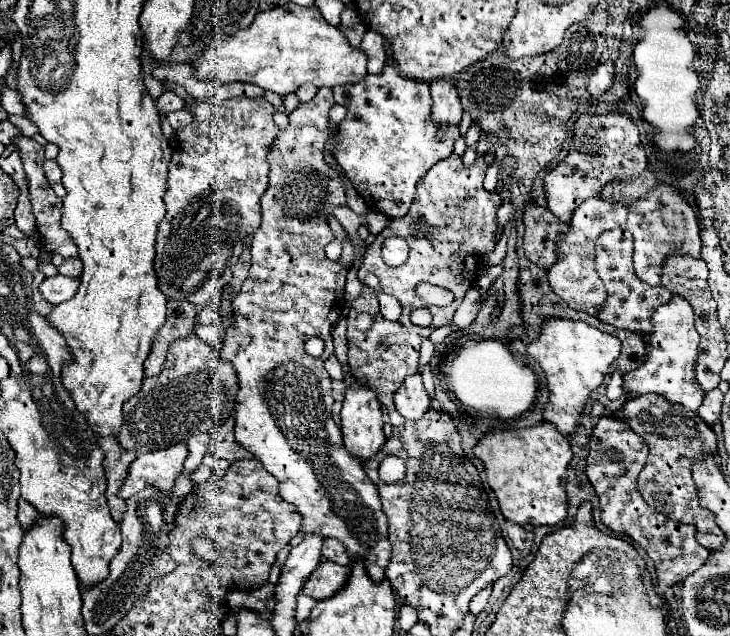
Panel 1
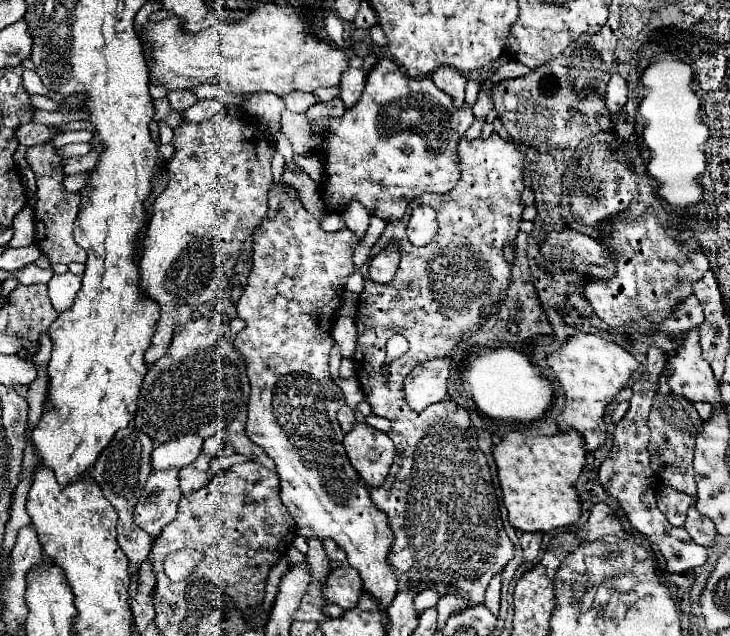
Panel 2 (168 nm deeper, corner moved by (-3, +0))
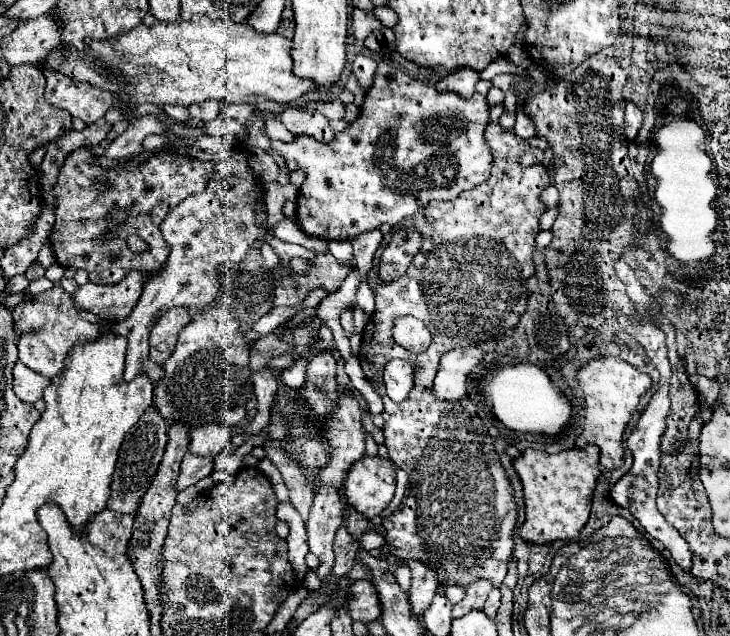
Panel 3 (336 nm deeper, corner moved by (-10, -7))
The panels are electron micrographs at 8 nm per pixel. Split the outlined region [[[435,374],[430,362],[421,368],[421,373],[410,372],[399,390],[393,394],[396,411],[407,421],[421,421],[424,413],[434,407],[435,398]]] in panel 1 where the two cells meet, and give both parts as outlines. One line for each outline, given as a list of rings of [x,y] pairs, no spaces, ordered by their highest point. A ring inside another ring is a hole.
[[[430,362],[427,363],[423,368],[421,368],[421,376],[423,378],[422,383],[424,384],[424,389],[427,391],[428,396],[431,398],[431,406],[434,407],[434,404],[436,404],[436,398],[435,398],[435,374],[432,371]]]
[[[410,372],[399,390],[393,394],[393,401],[396,411],[407,421],[421,421],[424,413],[432,408],[431,398],[424,389],[422,376],[418,372]]]

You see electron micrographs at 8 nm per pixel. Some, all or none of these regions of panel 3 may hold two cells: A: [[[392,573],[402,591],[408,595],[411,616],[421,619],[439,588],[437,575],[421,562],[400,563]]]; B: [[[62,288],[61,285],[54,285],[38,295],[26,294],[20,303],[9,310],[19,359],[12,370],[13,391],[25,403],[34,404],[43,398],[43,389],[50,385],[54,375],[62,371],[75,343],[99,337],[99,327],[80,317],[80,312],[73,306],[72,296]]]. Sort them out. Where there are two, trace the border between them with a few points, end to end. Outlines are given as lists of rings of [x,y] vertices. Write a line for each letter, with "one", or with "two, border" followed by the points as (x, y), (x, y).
A: two, border (407, 564), (411, 572), (408, 594)
B: two, border (19, 361), (35, 370), (50, 378)

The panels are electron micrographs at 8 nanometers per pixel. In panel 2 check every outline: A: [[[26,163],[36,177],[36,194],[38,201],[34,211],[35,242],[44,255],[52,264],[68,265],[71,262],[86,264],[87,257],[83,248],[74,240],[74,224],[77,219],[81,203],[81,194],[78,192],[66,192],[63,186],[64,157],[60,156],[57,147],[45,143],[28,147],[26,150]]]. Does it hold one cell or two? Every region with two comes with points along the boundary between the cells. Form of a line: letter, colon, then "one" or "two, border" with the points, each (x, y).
A: one

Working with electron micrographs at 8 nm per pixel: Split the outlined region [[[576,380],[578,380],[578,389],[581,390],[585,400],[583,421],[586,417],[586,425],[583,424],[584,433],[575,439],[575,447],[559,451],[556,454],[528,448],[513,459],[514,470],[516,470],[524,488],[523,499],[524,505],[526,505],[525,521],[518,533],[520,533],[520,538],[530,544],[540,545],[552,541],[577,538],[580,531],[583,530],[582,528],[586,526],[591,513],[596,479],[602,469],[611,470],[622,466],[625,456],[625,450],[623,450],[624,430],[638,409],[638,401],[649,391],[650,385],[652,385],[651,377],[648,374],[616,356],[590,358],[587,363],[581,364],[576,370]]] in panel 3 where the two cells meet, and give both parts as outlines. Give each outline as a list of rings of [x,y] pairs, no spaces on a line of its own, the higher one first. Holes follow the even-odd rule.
[[[597,356],[579,366],[576,380],[585,400],[583,421],[586,417],[586,425],[583,424],[584,433],[575,439],[575,447],[594,444],[599,448],[599,465],[603,470],[620,468],[625,456],[624,430],[638,409],[638,401],[649,391],[652,385],[651,377],[620,357]]]
[[[594,444],[559,451],[556,454],[528,448],[513,459],[514,470],[524,488],[525,521],[518,533],[530,544],[544,544],[577,538],[586,526],[596,479],[602,470],[600,451]]]

